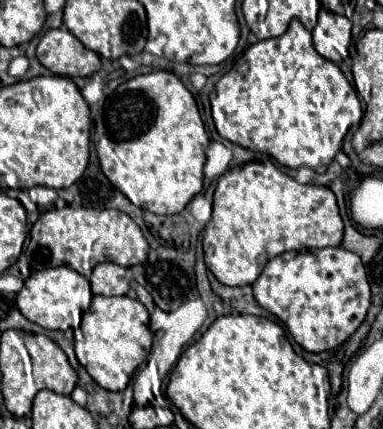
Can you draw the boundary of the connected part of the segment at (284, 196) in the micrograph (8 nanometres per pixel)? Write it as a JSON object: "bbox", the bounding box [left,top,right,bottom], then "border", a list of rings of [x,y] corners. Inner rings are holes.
{"bbox":[204,160,344,286],"border":[[[270,160],[248,162],[222,174],[214,192],[212,218],[204,228],[204,256],[210,272],[226,286],[252,284],[264,270],[266,262],[288,250],[314,250],[326,246],[340,246],[344,224],[336,206],[336,196],[326,186],[300,184],[288,174],[280,172]]]}

